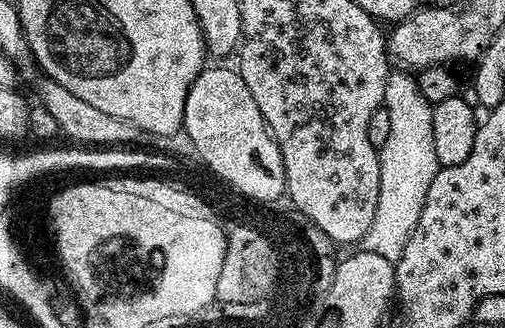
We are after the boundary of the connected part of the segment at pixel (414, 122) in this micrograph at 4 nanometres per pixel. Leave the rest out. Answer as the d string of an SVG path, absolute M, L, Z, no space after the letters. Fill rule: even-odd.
M389 73L382 109L390 112L390 136L386 138L386 144L378 150L378 212L362 240L362 248L366 252L374 252L374 256L386 256L386 260L393 264L402 256L414 228L418 228L418 216L422 216L422 208L426 204L426 192L430 192L430 184L434 184L434 176L440 166L438 156L434 152L432 108L433 103L428 102L426 96L422 96L411 73Z

